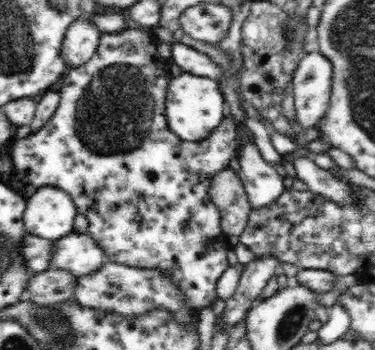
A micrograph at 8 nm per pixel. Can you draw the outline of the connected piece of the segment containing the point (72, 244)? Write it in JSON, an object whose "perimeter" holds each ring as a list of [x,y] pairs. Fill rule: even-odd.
{"perimeter":[[[75,232],[53,243],[53,259],[50,267],[69,270],[79,277],[99,269],[106,262],[107,251],[96,241],[92,233]]]}

